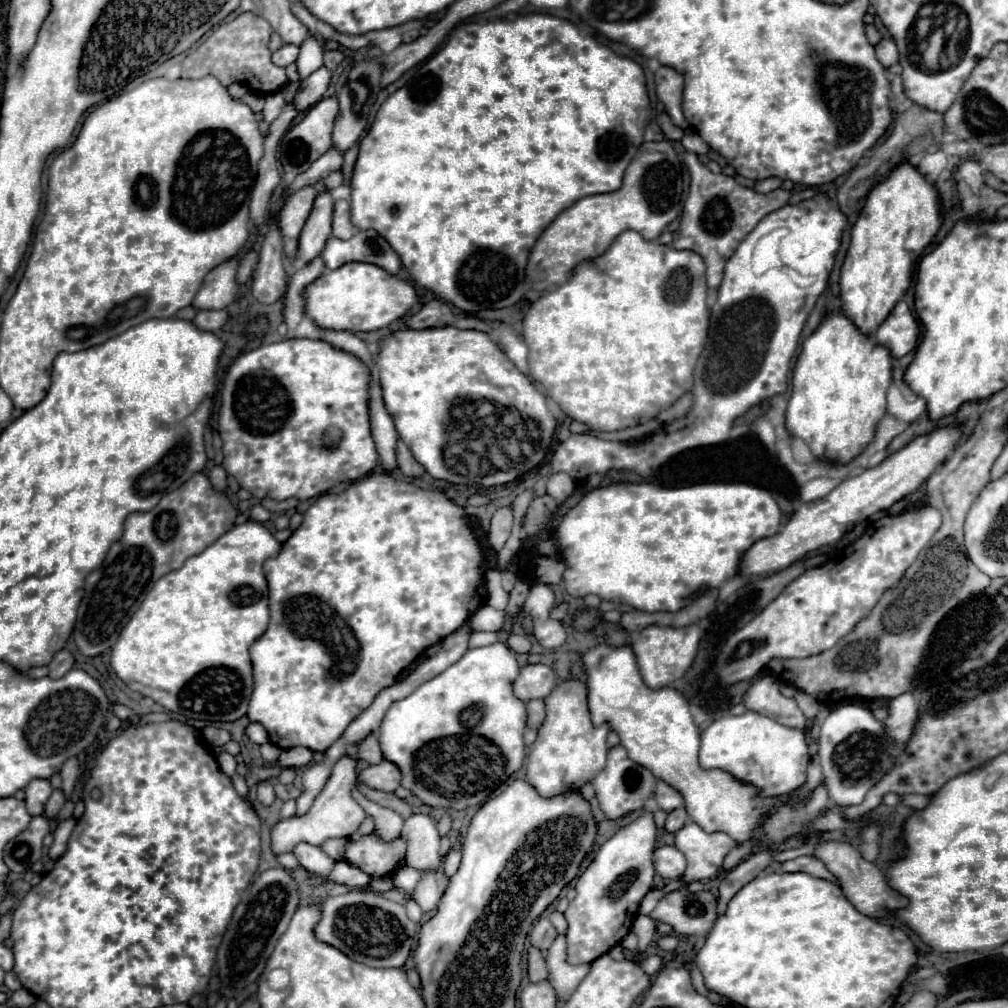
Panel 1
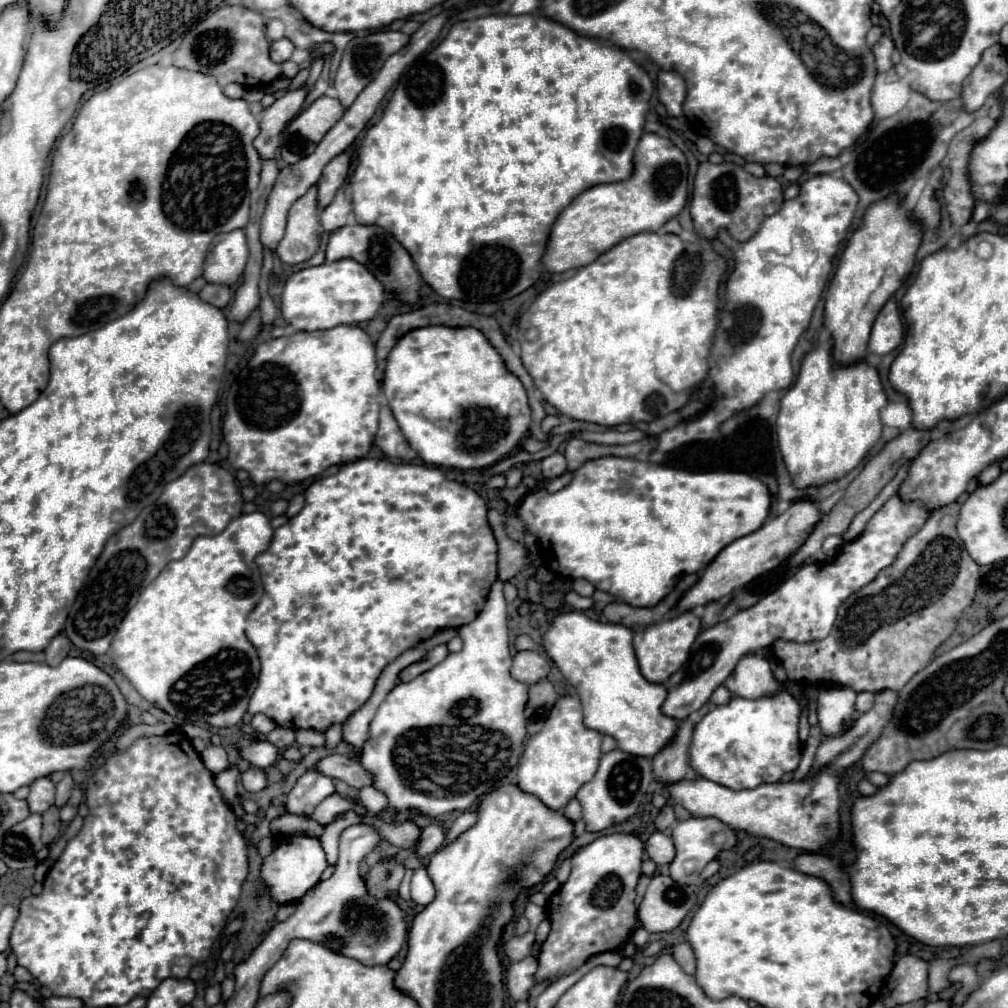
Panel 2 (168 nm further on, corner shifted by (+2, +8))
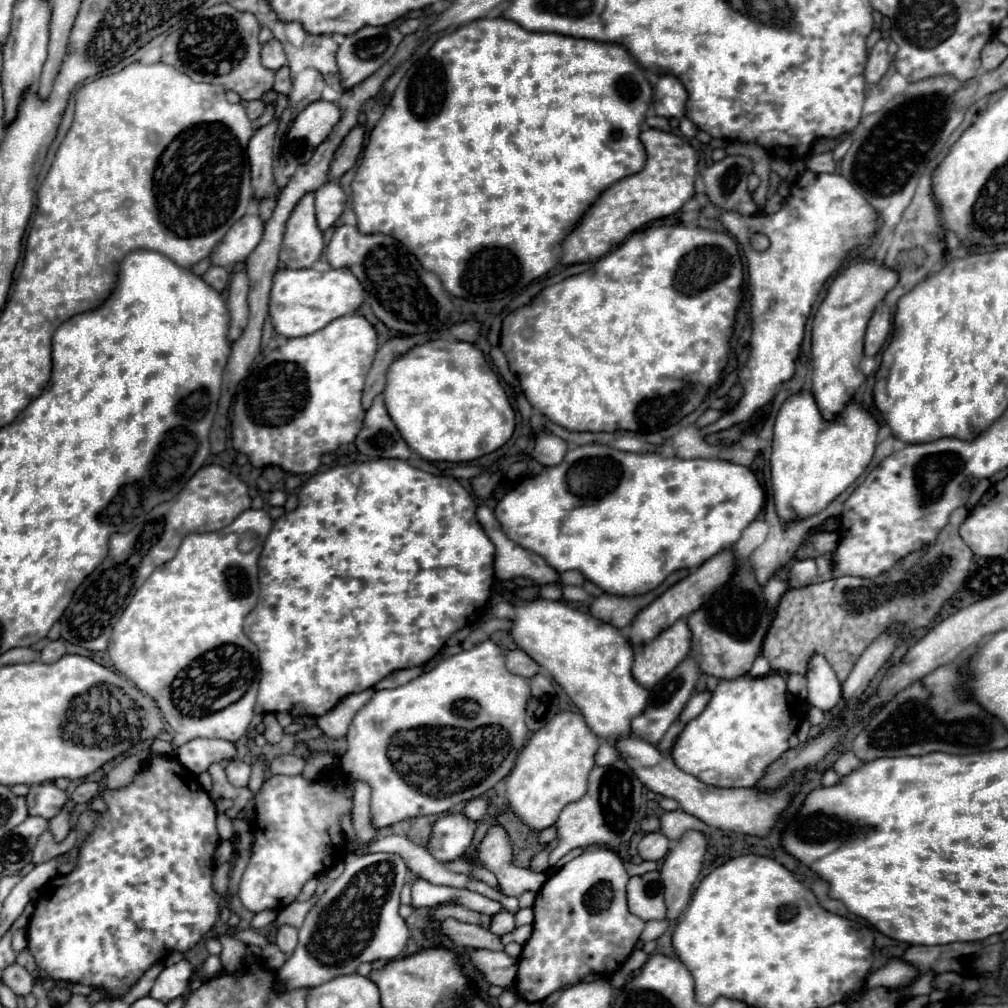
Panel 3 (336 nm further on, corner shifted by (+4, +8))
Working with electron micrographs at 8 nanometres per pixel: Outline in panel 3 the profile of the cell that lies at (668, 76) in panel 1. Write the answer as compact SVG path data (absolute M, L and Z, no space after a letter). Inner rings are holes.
M662 75L654 87L654 103L652 105L654 105L656 115L682 119L686 99L688 99L688 93L686 93L684 85L672 75Z

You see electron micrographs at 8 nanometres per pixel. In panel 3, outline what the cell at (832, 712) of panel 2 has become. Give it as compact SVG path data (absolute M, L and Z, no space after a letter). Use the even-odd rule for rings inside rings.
M812 655L808 659L808 703L828 711L832 709L842 697L842 685L836 679L830 663L822 655Z

